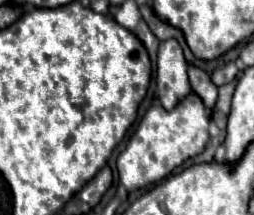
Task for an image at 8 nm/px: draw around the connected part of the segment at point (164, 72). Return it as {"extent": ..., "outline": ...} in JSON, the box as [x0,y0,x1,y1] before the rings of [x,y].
{"extent":[157,40,191,110],"outline":[[[175,40],[161,42],[157,58],[157,98],[165,110],[173,110],[191,92],[187,62]]]}

